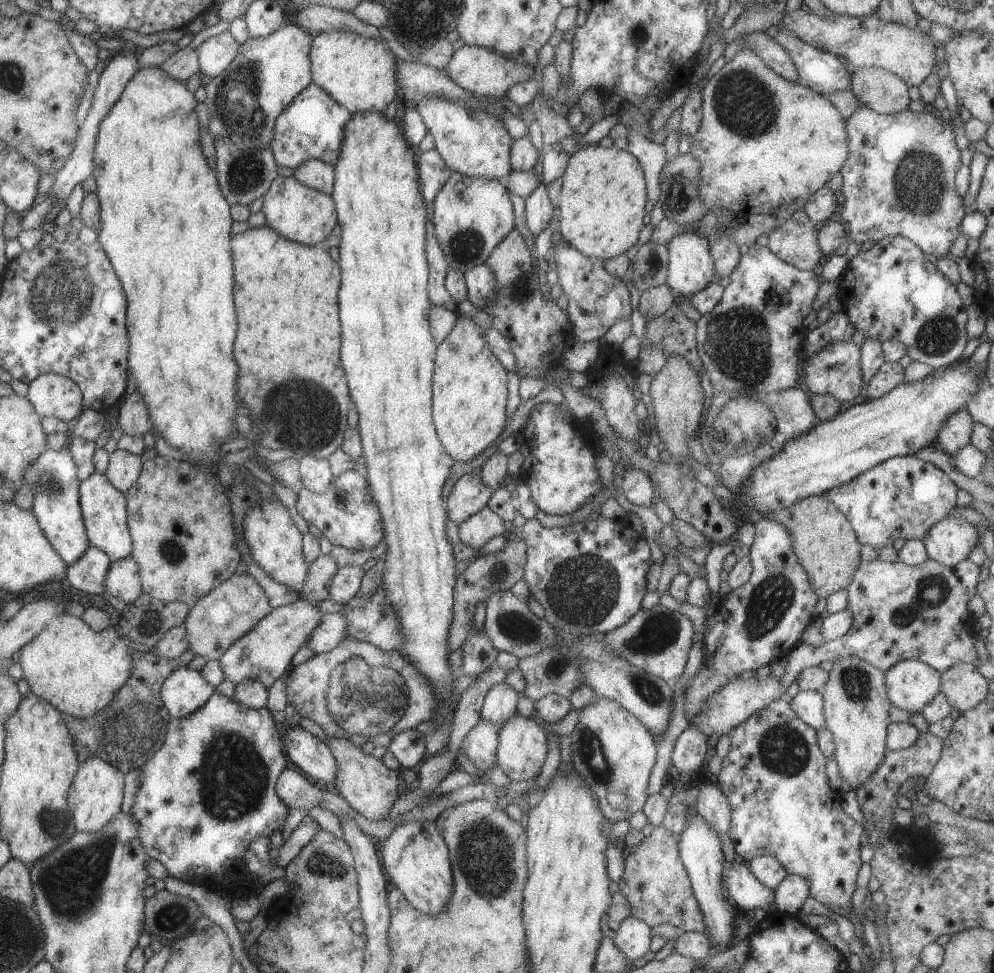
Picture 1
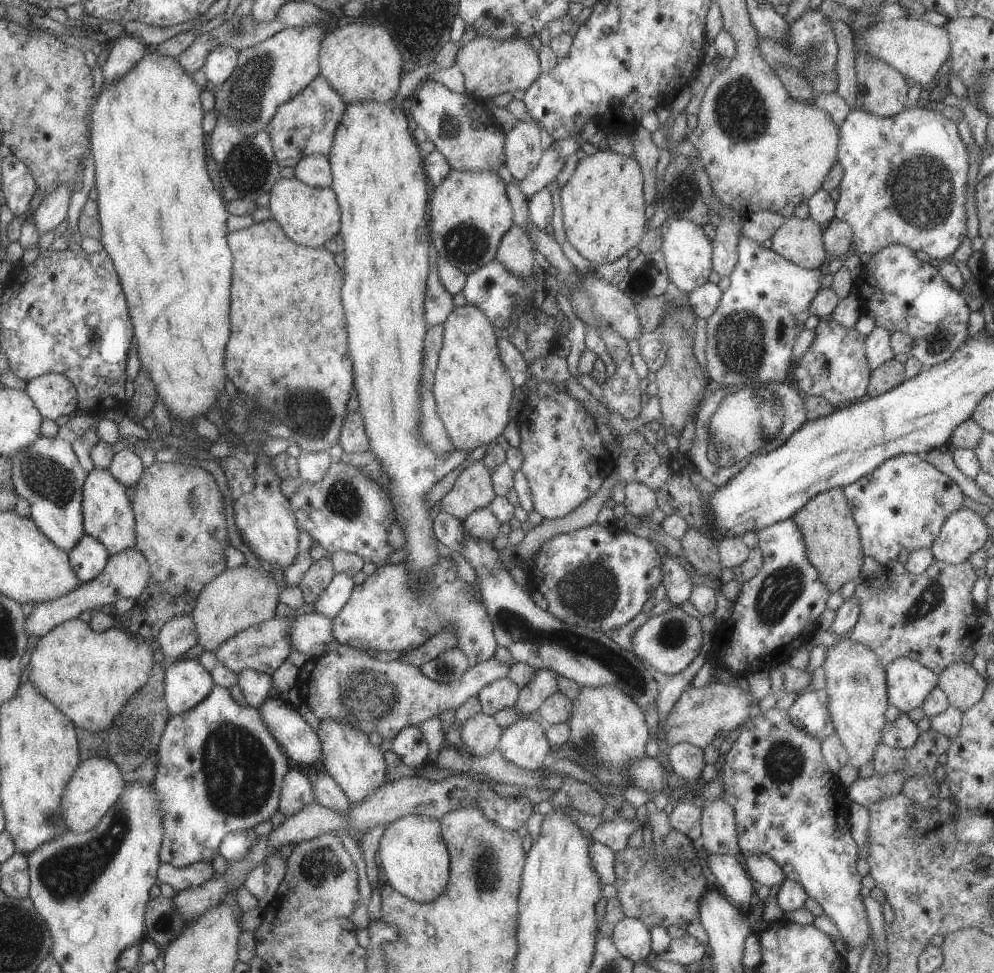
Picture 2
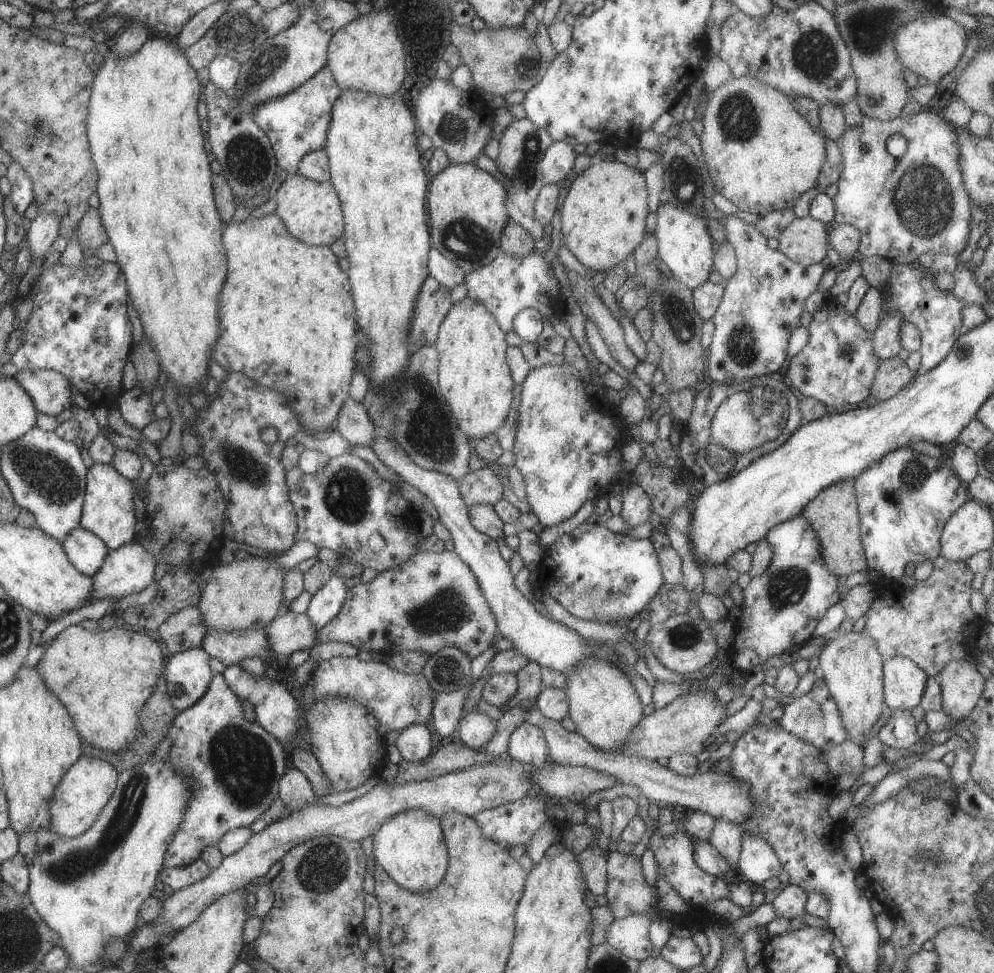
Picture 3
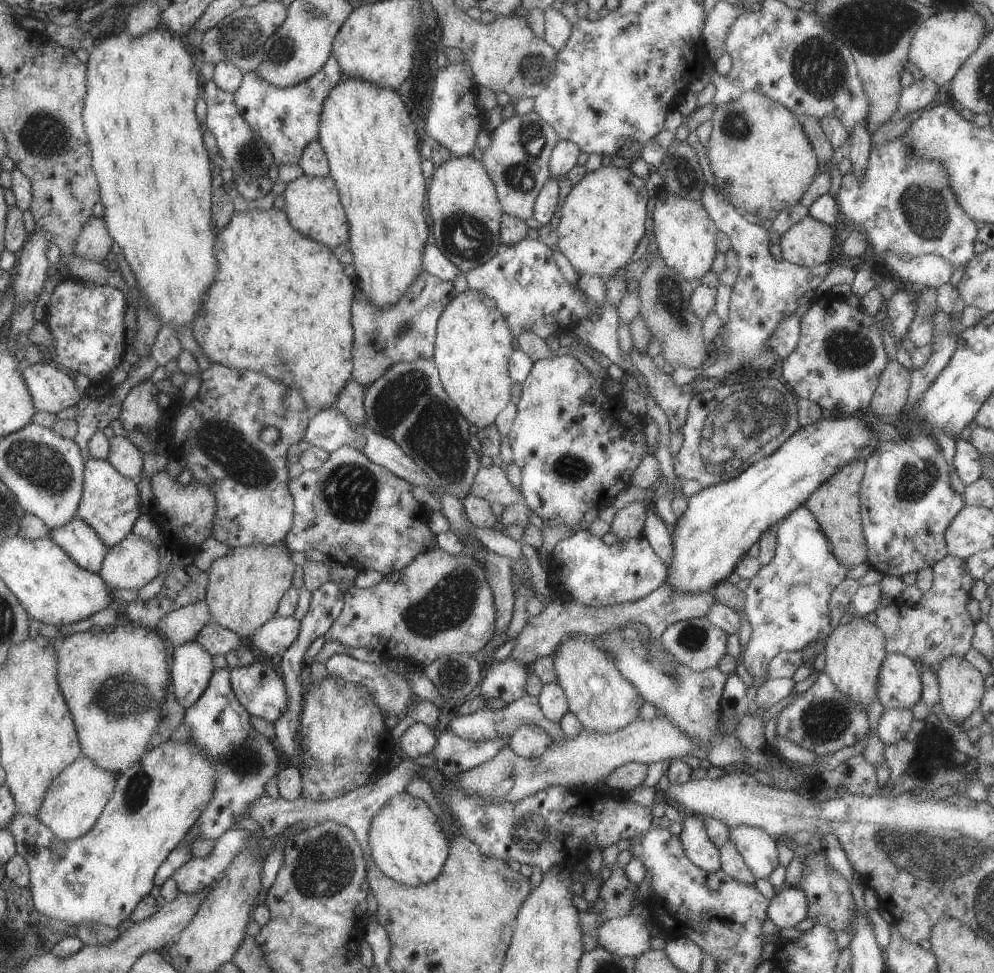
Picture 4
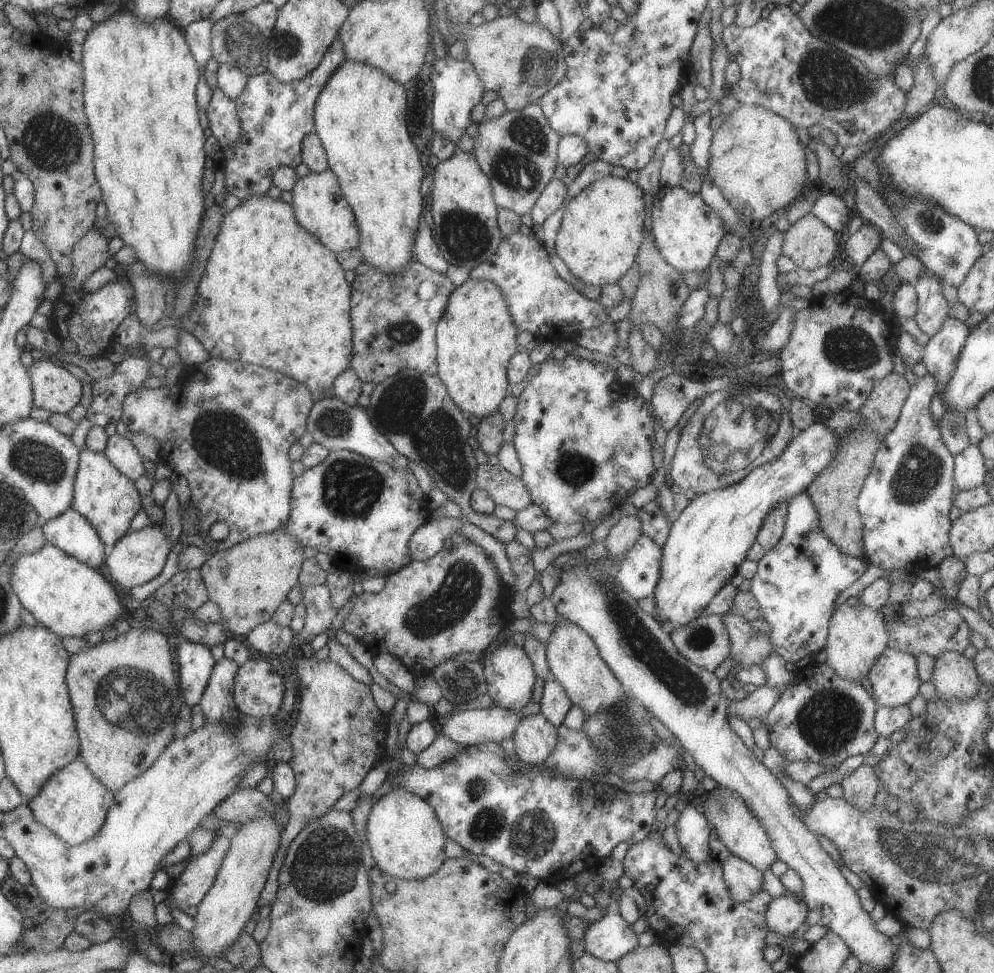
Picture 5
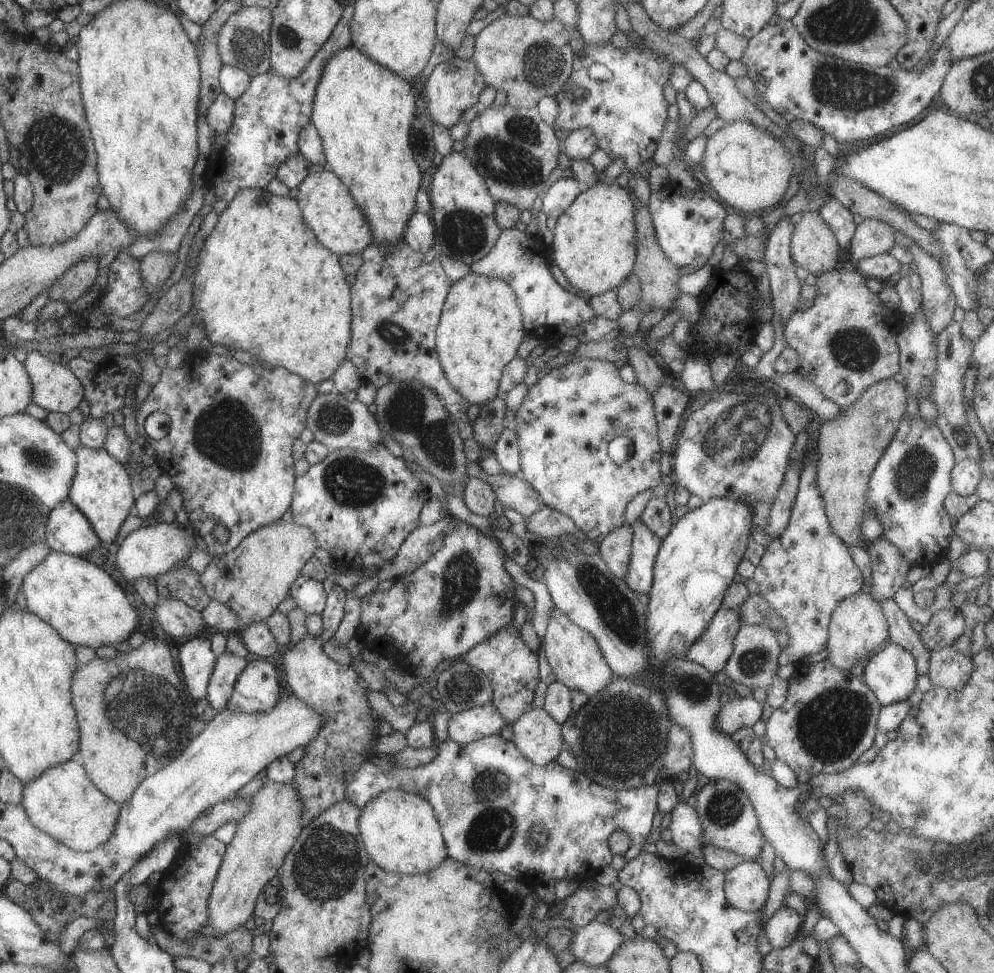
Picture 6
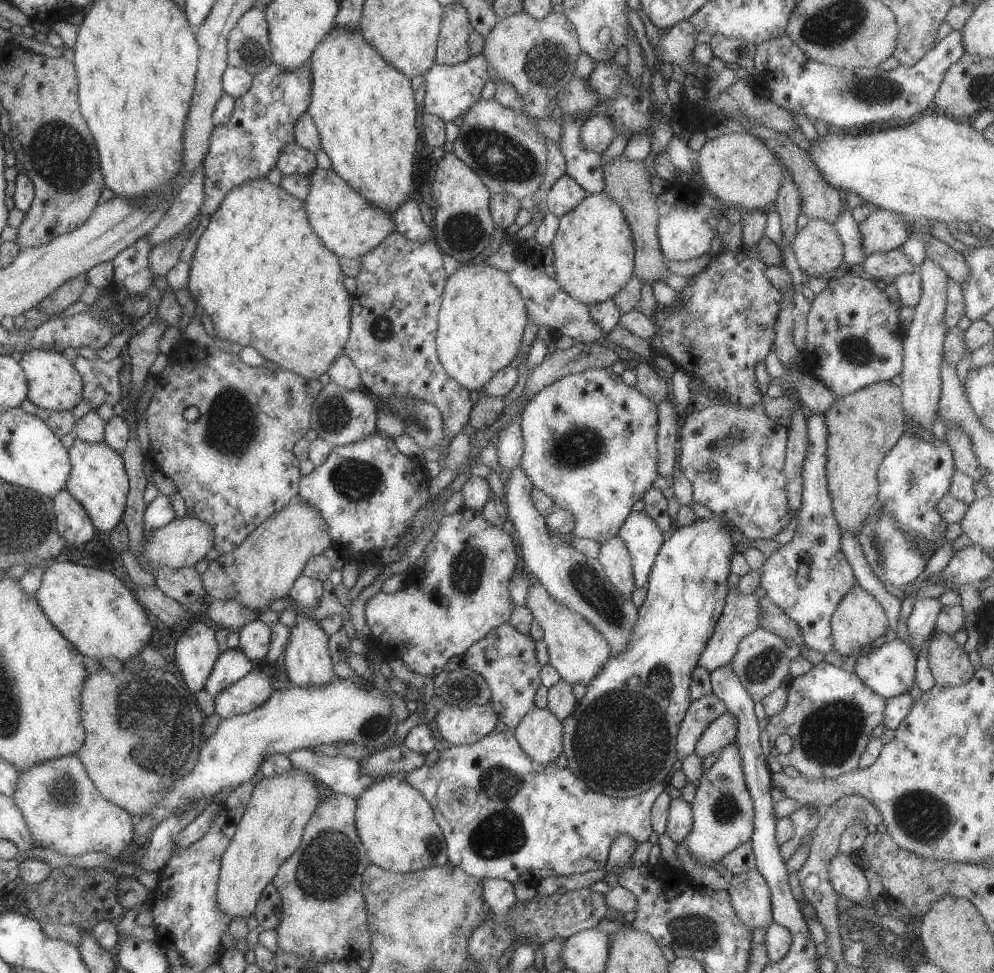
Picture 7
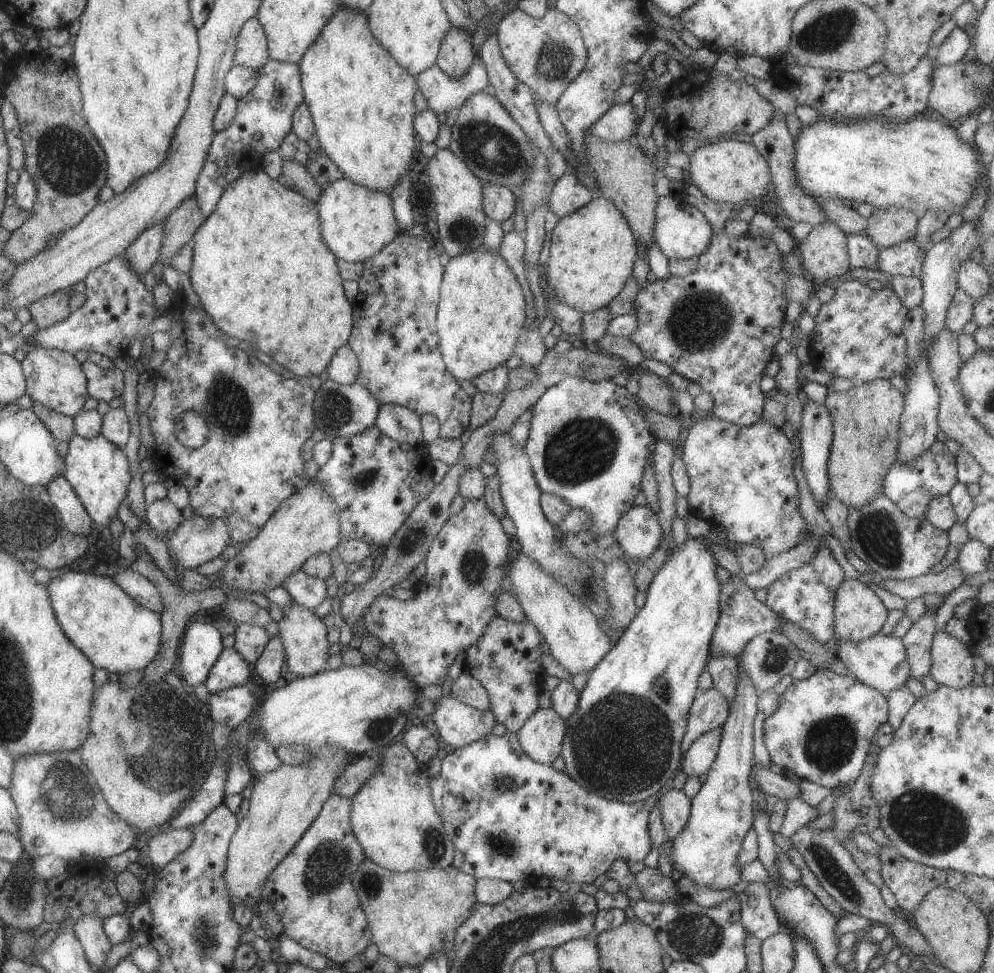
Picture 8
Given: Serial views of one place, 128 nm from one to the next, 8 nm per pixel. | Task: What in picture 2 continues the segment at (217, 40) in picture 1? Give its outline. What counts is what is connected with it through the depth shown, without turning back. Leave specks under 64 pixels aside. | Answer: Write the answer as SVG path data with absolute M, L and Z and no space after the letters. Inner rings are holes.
M216 46L210 51L202 66L209 87L223 82L235 68L238 52L231 47Z

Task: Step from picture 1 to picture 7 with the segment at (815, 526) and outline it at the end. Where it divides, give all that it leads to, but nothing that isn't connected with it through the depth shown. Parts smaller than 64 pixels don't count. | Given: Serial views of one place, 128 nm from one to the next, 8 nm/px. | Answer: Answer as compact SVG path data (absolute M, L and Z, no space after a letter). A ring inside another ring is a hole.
M890 381L865 386L843 398L835 397L824 414L827 428L825 478L832 514L838 528L859 534L863 520L877 497L877 468L883 456L906 431L902 393Z

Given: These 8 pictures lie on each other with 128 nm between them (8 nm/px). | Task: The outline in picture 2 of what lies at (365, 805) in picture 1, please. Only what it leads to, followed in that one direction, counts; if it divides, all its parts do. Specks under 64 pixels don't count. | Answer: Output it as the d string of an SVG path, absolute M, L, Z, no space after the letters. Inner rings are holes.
M321 719L315 730L322 754L322 768L333 780L350 803L362 801L365 795L371 794L378 786L385 783L386 762L379 747L371 744L367 734L349 723L339 719Z

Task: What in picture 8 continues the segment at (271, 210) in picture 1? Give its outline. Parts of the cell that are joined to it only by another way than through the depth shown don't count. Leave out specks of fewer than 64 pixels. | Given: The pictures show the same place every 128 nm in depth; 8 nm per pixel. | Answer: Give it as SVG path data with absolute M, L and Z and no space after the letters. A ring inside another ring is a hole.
M345 178L321 186L321 194L315 200L315 208L319 216L319 232L325 246L336 259L346 262L363 263L399 233L388 194L369 190Z

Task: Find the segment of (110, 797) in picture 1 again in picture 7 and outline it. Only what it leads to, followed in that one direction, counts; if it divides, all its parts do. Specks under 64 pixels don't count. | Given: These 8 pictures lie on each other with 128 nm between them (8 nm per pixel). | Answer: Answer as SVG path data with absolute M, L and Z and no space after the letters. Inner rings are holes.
M67 755L56 760L41 762L18 772L16 788L12 800L27 824L31 840L35 847L50 849L63 856L79 856L89 852L103 852L112 859L131 844L134 818L125 810L118 808L101 797L76 755Z

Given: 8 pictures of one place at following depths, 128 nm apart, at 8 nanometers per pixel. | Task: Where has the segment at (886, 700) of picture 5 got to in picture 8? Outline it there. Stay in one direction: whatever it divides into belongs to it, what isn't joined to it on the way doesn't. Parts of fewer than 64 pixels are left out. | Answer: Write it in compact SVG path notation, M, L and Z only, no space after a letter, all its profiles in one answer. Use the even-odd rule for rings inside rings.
M878 633L861 642L836 640L836 644L837 650L833 654L858 682L877 690L884 696L892 690L905 686L905 681L910 675L910 669L900 638Z

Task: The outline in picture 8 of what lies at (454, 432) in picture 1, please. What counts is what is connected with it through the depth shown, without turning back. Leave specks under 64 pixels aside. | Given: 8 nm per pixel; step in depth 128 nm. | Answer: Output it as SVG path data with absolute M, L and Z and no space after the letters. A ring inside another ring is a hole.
M481 246L477 248L477 250L469 250L469 252L461 254L461 256L449 258L449 262L447 262L447 265L444 267L440 285L439 302L436 311L436 332L444 366L448 373L457 381L471 381L475 376L479 376L479 374L483 374L483 372L493 370L493 368L503 365L513 354L513 346L515 346L515 340L517 340L517 336L519 336L519 330L522 330L524 326L525 317L525 300L521 292L521 286L519 286L515 276L513 276L513 272L511 272L509 266L505 264L505 260L501 258L498 251L491 252L491 250L487 250L487 248Z

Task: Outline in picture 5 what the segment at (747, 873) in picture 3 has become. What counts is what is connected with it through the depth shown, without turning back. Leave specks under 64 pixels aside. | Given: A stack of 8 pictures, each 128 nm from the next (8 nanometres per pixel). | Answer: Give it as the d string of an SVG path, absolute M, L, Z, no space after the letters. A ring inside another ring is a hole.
M719 785L704 792L701 799L703 800L703 816L730 854L742 858L759 872L770 868L776 859L776 854L771 848L767 833L763 830L757 817L749 810L745 801L734 790Z

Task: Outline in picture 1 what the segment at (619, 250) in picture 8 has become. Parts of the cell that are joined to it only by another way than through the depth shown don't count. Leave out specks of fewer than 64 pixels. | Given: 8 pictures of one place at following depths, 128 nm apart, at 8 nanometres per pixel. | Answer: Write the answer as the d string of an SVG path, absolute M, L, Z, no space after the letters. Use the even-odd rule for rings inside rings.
M601 145L572 150L562 174L558 200L562 240L585 256L603 260L625 253L637 242L648 205L643 169L631 153Z

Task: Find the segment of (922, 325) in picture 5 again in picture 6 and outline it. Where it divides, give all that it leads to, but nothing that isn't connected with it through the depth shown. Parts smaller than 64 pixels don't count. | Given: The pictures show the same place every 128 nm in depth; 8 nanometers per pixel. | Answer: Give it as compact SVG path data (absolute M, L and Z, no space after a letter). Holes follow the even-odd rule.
M893 230L893 244L909 252L914 272L919 276L921 290L921 308L927 318L927 324L933 334L938 334L952 322L956 300L951 288L945 282L945 274L939 263L929 256L915 240L903 232Z

